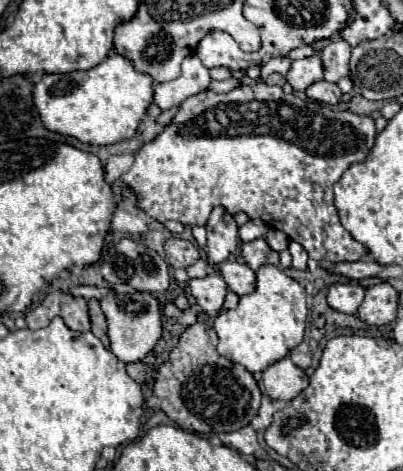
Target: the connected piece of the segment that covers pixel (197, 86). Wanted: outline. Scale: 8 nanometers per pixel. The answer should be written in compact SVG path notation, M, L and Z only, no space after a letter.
M190 56L182 62L182 74L176 80L156 84L154 88L154 104L160 110L170 110L182 106L184 100L188 100L194 94L200 94L208 88L210 74L208 68L202 66L198 56Z

